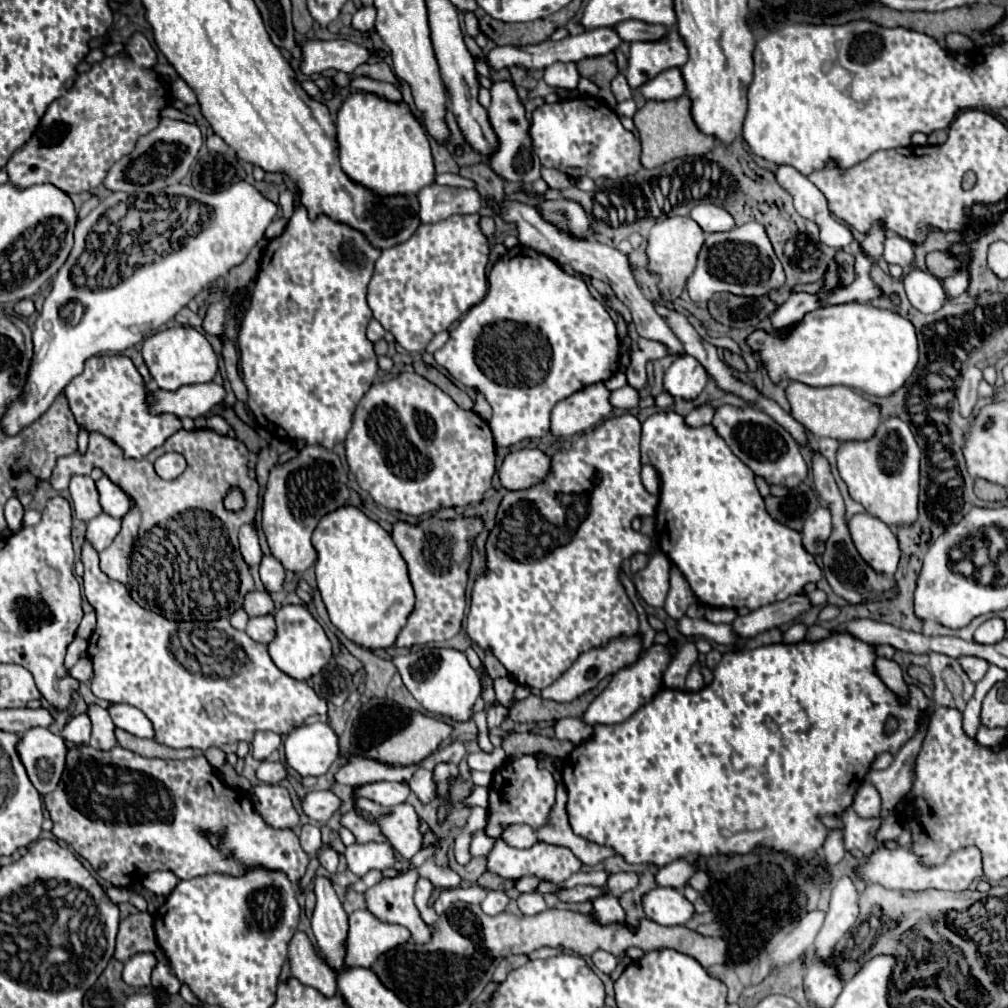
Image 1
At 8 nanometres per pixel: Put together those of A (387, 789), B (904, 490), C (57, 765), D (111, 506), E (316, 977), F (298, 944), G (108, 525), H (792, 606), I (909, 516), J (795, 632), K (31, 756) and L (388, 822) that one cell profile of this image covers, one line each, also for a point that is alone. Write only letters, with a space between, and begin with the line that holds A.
A
B I
C K
D
E F
G
H
J
L

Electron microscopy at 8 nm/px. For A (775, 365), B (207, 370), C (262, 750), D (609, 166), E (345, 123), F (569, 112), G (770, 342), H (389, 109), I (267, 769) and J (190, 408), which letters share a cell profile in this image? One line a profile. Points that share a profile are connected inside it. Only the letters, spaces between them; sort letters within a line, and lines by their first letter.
A G
B
C
D F
E H
I
J

